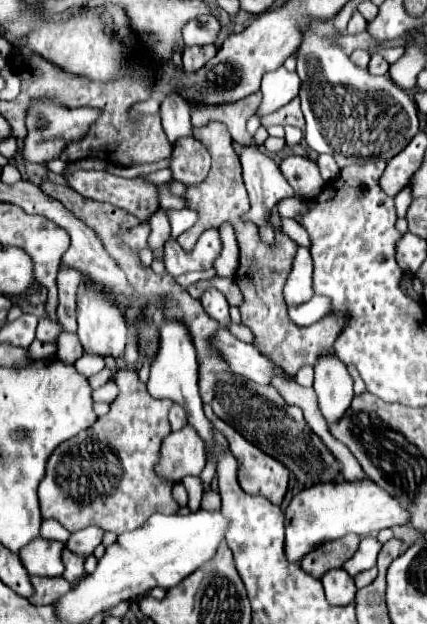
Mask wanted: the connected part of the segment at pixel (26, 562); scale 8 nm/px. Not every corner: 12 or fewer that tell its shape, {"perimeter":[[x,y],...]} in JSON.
{"perimeter":[[43,537],[21,549],[29,575],[57,577],[63,543]]}

